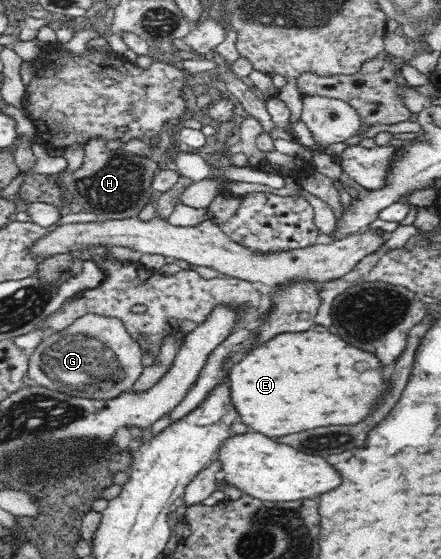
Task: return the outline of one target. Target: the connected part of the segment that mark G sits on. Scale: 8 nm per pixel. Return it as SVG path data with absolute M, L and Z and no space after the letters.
M94 314L79 317L64 332L44 337L38 347L29 352L28 377L36 383L35 385L68 395L76 395L76 397L86 397L86 399L114 399L114 397L118 397L124 391L131 389L144 369L142 367L142 348L128 334L124 324L121 319L116 317Z

